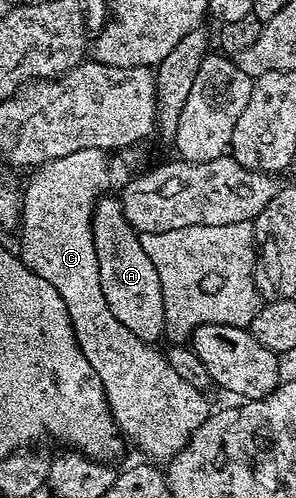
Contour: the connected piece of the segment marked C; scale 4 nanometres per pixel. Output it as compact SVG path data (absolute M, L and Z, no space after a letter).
M79 150L77 154L55 158L45 162L43 166L35 167L33 174L36 175L33 176L32 183L26 188L23 187L22 190L22 209L20 211L20 226L22 229L19 231L21 234L18 257L21 262L26 264L26 268L30 268L38 276L42 276L42 280L50 280L50 284L54 284L54 288L58 288L58 296L62 296L62 304L66 304L68 309L68 315L78 340L78 348L82 348L82 356L86 356L86 360L90 360L90 368L94 368L94 372L98 372L98 380L102 380L102 388L106 392L108 407L112 409L112 415L121 435L131 445L133 442L142 453L149 454L152 457L149 459L160 460L156 458L164 458L163 460L171 460L192 439L193 432L208 418L210 407L208 407L207 397L209 395L203 390L194 388L194 384L186 384L186 380L182 380L182 376L178 376L178 372L174 372L174 368L170 368L167 357L161 351L160 354L156 351L157 347L155 345L143 342L138 336L134 336L134 332L130 332L130 328L126 328L126 324L122 324L122 320L118 320L114 316L114 312L110 312L110 308L106 304L106 296L102 296L102 284L100 283L100 273L98 272L98 256L94 248L94 232L92 231L92 211L95 210L97 201L102 194L100 186L104 186L108 182L108 170L102 163L91 162L88 158L91 158L89 151Z

